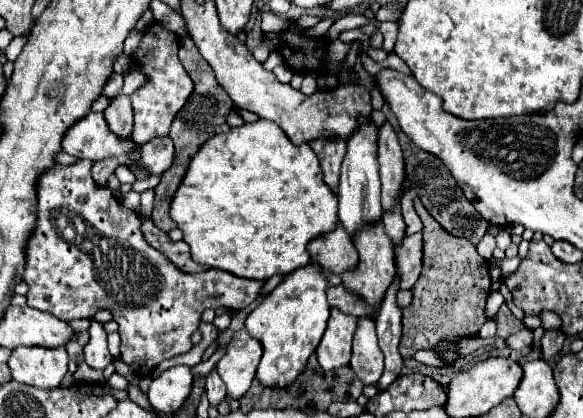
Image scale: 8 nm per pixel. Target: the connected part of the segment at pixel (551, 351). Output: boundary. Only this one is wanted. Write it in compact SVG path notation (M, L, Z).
M548 329L542 337L542 355L544 361L554 361L560 357L562 353L562 345L564 345L564 333L556 331L556 329Z

